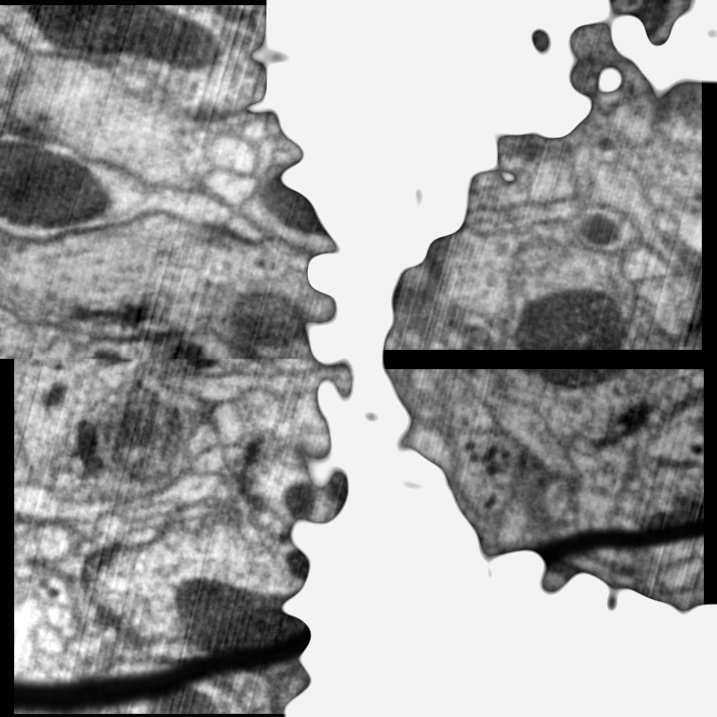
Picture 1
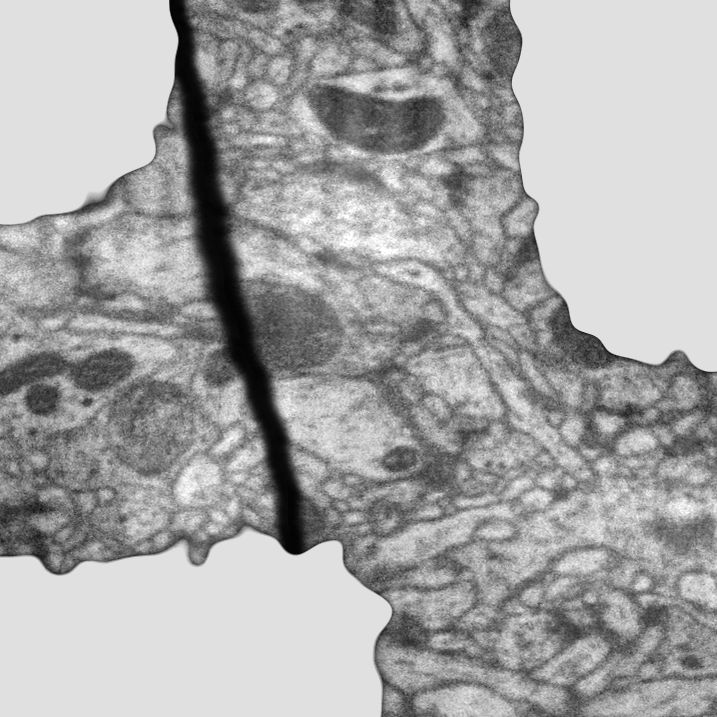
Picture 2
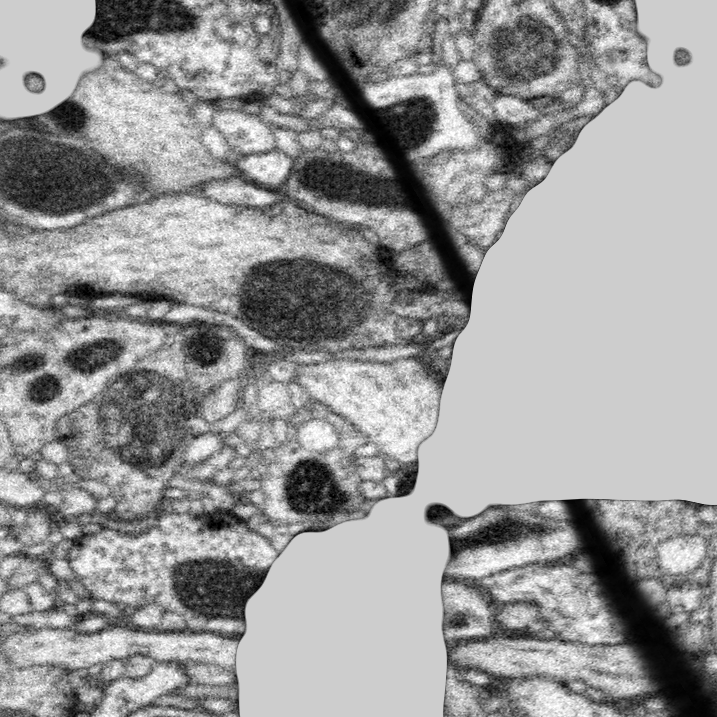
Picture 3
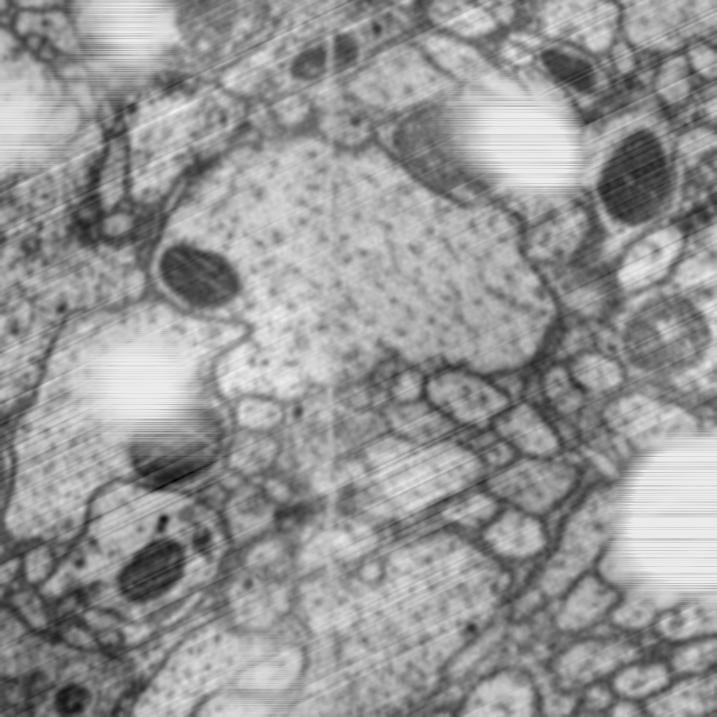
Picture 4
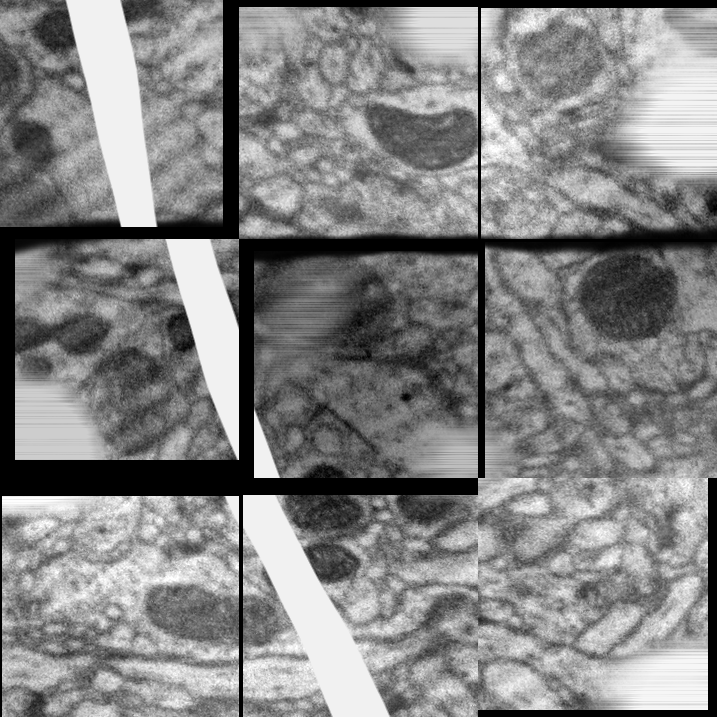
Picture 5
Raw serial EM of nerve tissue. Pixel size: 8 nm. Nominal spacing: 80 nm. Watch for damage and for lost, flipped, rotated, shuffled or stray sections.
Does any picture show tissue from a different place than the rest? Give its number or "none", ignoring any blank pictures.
4

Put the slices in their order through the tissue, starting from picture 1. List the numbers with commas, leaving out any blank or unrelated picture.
1, 3, 5, 2

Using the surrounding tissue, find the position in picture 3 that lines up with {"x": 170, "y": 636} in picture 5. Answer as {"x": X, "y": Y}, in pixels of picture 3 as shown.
{"x": 201, "y": 613}

